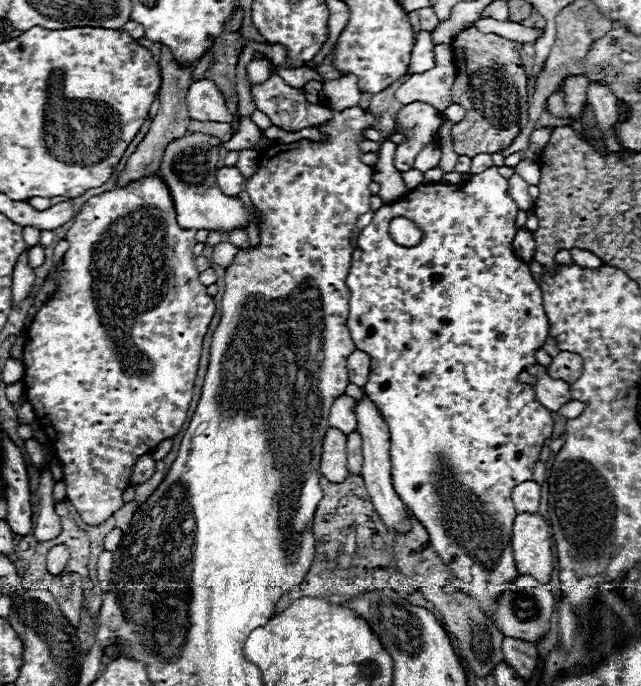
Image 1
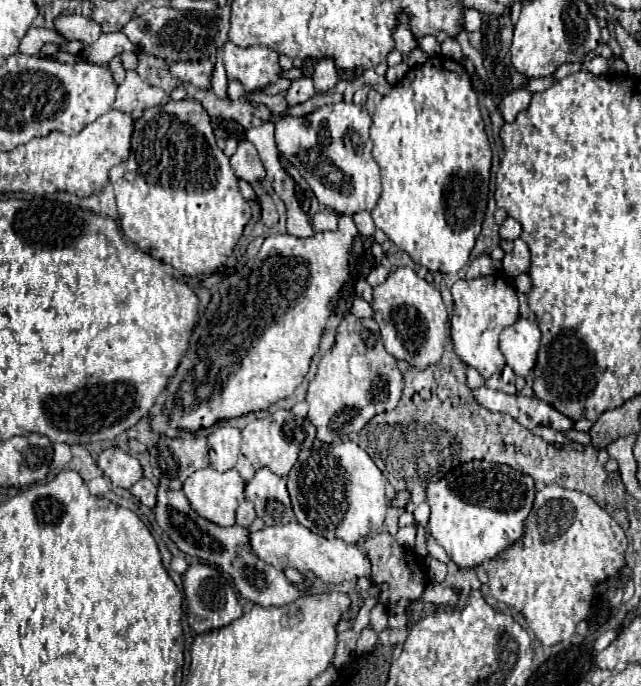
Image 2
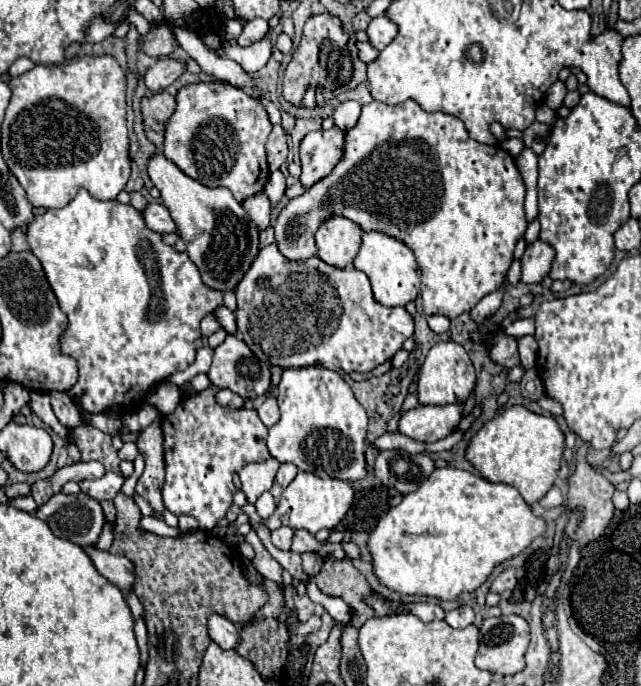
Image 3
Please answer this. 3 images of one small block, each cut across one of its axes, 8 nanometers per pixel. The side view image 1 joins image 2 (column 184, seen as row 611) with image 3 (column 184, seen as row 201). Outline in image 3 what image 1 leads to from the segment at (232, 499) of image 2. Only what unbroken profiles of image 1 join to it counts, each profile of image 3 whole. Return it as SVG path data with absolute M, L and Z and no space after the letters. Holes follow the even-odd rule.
M210 386L200 394L184 396L180 406L162 420L166 462L166 482L162 488L164 506L176 516L194 516L202 530L212 530L212 526L226 516L236 490L232 476L248 462L270 458L264 442L268 428L256 410L228 410L216 406L212 398L216 390L216 386Z

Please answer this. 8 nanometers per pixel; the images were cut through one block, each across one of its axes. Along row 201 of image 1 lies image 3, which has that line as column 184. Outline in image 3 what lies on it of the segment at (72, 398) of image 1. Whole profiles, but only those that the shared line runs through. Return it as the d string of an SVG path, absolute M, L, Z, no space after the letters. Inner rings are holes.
M220 82L190 84L176 96L176 112L166 126L164 156L200 184L224 186L238 202L244 202L262 192L268 182L266 138L270 132L266 108L244 90Z

